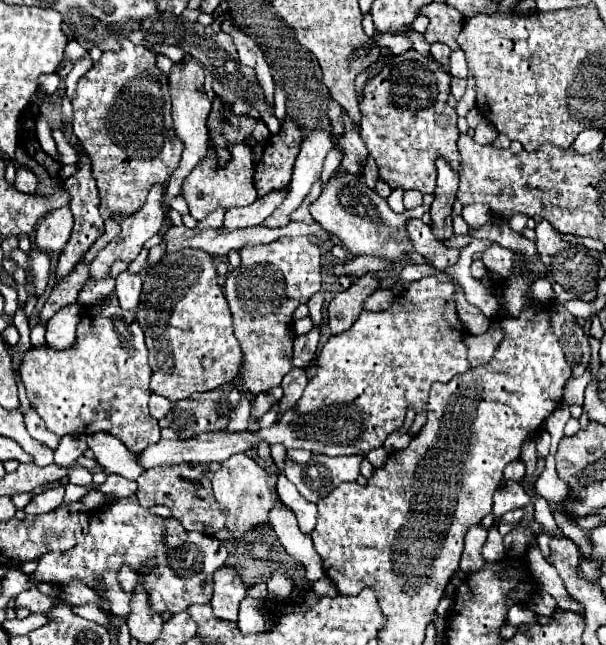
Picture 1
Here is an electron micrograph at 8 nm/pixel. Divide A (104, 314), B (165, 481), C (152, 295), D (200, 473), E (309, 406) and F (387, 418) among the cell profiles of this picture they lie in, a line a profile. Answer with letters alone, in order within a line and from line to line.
A
B D
C
E F

